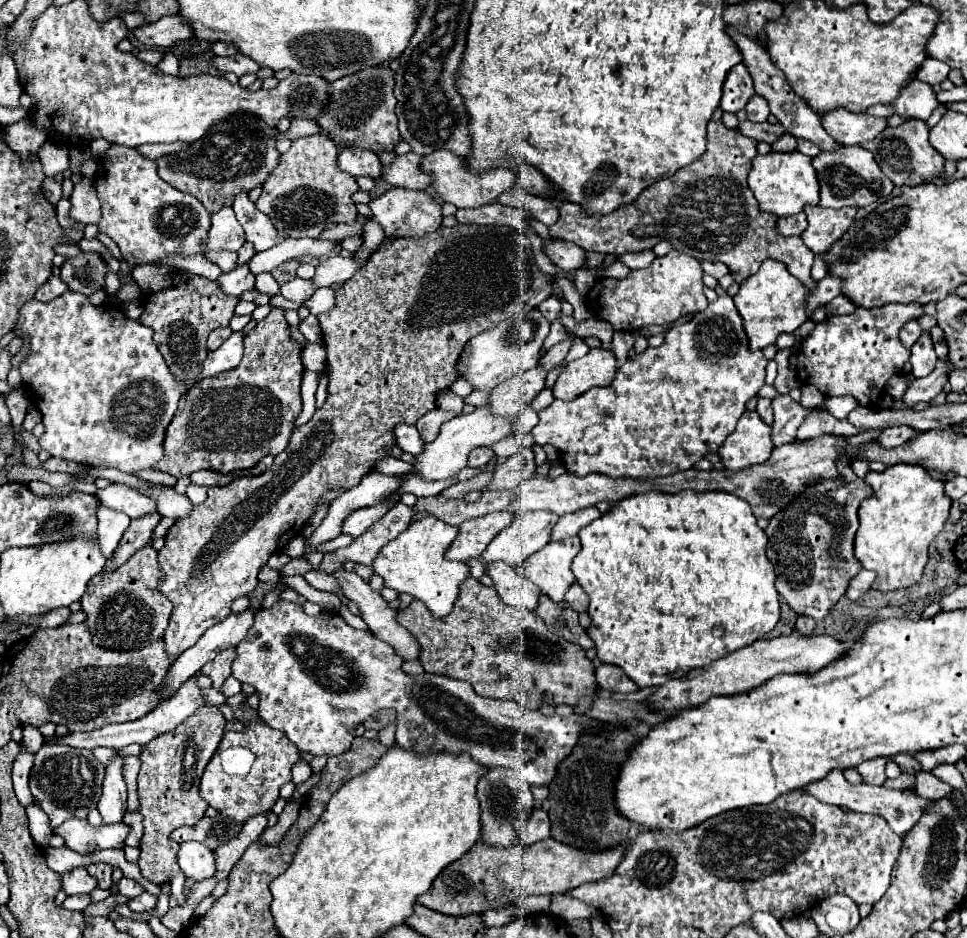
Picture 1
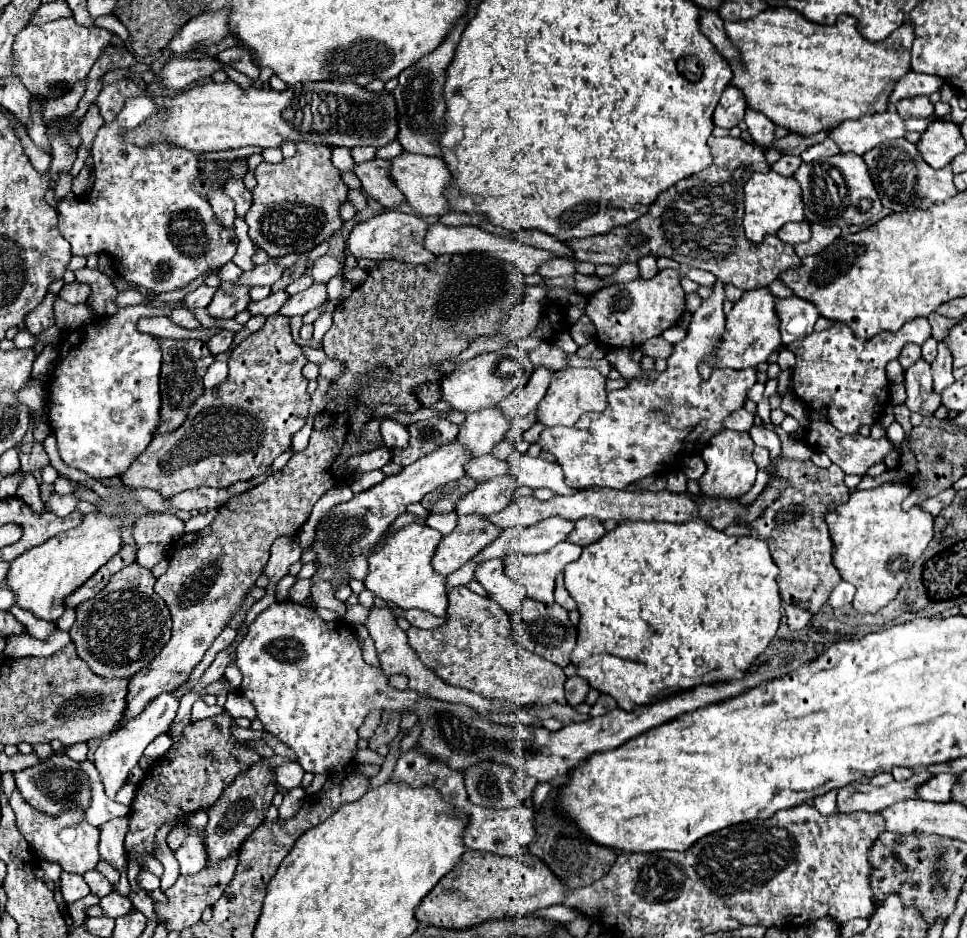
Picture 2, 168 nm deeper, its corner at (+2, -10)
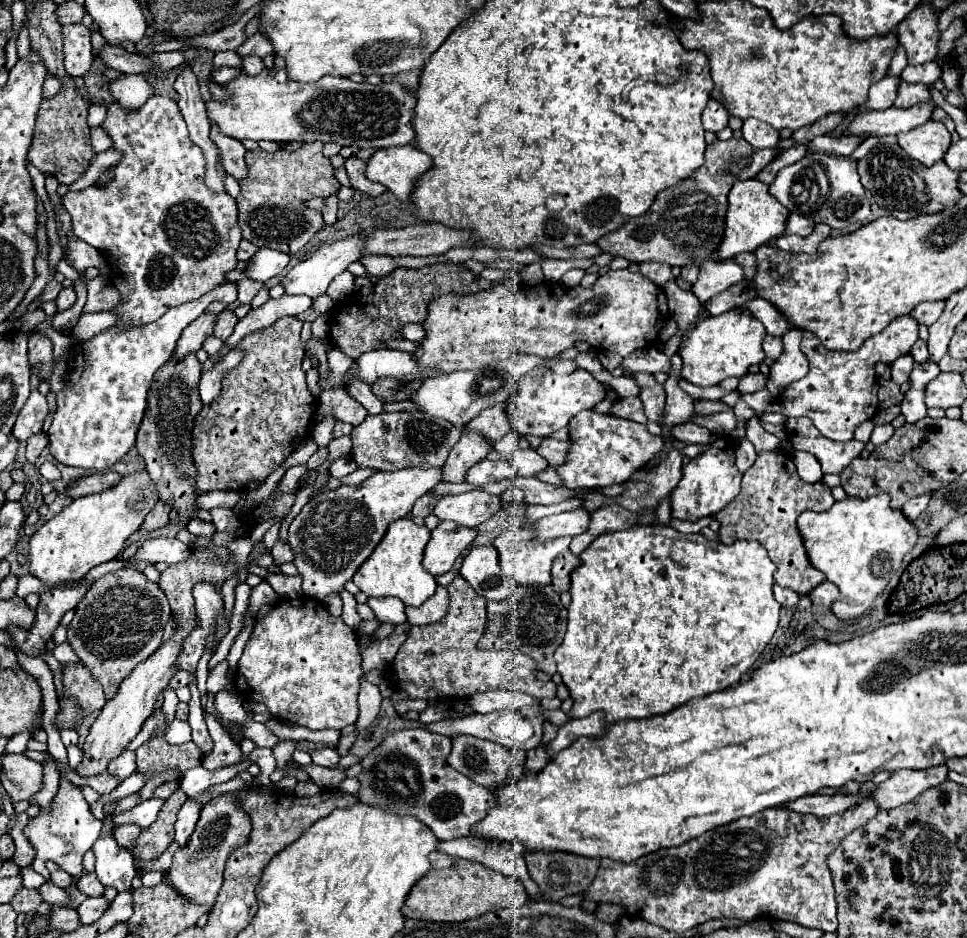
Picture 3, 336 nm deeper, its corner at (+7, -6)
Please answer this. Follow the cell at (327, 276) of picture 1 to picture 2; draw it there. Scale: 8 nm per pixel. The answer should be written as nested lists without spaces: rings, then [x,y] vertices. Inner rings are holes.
[[[312,284],[308,290],[290,296],[290,300],[280,308],[280,314],[284,314],[284,316],[304,316],[306,312],[318,308],[326,300],[328,300],[326,284]]]

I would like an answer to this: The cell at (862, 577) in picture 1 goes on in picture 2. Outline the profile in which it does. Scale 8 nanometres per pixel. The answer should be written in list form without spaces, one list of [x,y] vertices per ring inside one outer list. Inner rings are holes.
[[[840,582],[840,584],[832,590],[832,594],[830,594],[830,600],[828,600],[828,602],[830,602],[830,606],[832,606],[832,608],[846,606],[846,604],[850,604],[850,602],[852,602],[854,592],[856,592],[856,588],[854,588],[852,584]]]

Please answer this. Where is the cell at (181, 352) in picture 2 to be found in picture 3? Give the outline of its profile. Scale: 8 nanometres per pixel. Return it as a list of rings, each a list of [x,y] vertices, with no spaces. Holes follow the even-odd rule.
[[[189,354],[183,360],[169,360],[153,378],[153,384],[151,384],[149,396],[147,396],[147,410],[145,410],[143,422],[139,426],[139,432],[137,432],[137,450],[147,464],[147,472],[153,478],[153,482],[161,494],[161,500],[171,506],[169,520],[171,520],[171,524],[181,524],[181,526],[185,526],[185,522],[181,522],[181,520],[189,522],[191,518],[195,518],[195,514],[199,510],[195,500],[201,496],[201,492],[197,492],[197,488],[193,488],[195,476],[197,476],[197,466],[193,464],[193,456],[191,456],[191,450],[193,450],[191,430],[195,424],[195,416],[203,408],[201,398],[199,398],[199,378],[201,378],[201,364],[195,358],[195,354]]]

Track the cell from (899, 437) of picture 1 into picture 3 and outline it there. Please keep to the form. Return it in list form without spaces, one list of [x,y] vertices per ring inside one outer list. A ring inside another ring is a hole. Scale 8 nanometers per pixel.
[[[805,416],[785,420],[785,432],[795,450],[805,450],[819,460],[823,474],[839,474],[865,448],[865,444],[859,440],[833,442],[821,436],[815,424]]]

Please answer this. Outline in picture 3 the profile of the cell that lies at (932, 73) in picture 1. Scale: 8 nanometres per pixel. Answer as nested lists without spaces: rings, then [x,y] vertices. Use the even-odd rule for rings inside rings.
[[[883,78],[879,80],[879,84],[873,84],[873,88],[869,88],[869,98],[865,104],[861,104],[857,110],[865,112],[865,110],[885,110],[893,104],[893,100],[897,98],[897,84],[901,82],[901,78]]]

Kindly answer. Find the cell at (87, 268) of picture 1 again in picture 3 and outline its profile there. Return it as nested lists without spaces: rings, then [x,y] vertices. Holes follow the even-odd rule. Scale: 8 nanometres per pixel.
[[[63,288],[61,292],[59,292],[59,296],[57,296],[57,308],[59,308],[59,312],[63,312],[63,310],[67,310],[67,308],[71,308],[73,304],[75,304],[75,300],[77,300],[77,294],[75,294],[75,290],[73,288]]]

